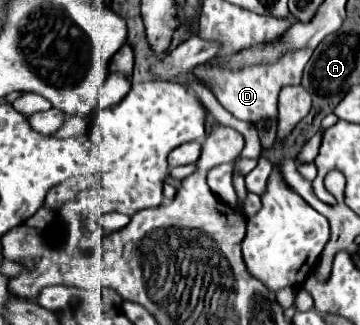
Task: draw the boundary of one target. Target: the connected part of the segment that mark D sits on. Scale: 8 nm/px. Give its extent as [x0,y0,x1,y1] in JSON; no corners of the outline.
[204,51,312,123]

